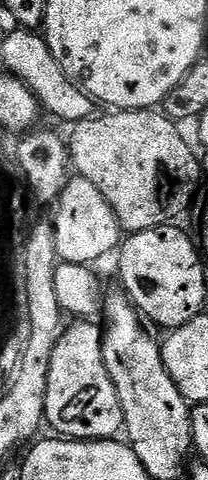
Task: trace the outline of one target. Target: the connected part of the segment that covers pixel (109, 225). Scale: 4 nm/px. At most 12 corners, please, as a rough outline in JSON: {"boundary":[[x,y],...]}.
{"boundary":[[76,175],[55,202],[61,262],[115,254],[122,230],[98,187]]}

